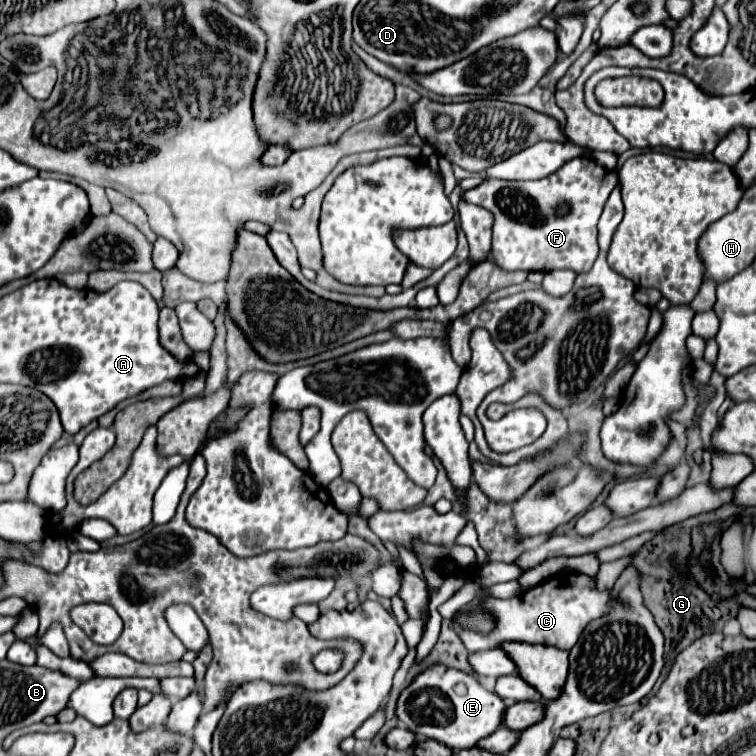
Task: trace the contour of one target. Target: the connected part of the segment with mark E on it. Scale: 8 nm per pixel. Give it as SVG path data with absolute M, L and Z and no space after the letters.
M436 665L420 673L412 685L402 691L398 719L416 735L436 739L452 749L470 749L504 725L506 709L508 705L494 691L482 687L476 677Z

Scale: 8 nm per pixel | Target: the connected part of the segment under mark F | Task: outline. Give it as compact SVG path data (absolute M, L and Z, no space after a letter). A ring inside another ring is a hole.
M586 155L570 159L564 167L560 167L560 171L554 171L538 181L486 179L482 185L464 191L462 199L482 205L494 213L496 223L492 233L492 253L502 269L572 269L576 273L584 273L590 271L596 261L596 223L614 185L616 173ZM558 203L570 203L570 213L566 217L554 215Z

